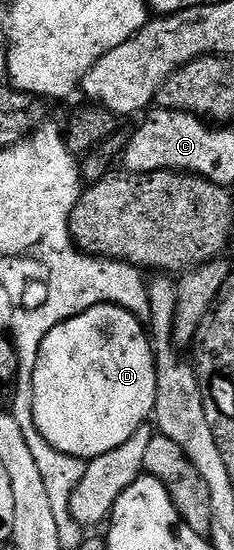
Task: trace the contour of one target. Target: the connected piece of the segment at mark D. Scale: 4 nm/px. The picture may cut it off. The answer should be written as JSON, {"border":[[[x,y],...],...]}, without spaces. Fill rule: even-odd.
{"border":[[[98,304],[49,330],[41,342],[41,350],[37,354],[37,366],[33,370],[33,414],[37,430],[41,430],[41,438],[53,446],[55,454],[59,456],[72,456],[75,460],[86,462],[96,460],[101,454],[109,454],[109,450],[117,450],[124,442],[129,442],[133,434],[142,424],[148,423],[155,415],[157,402],[157,366],[155,365],[155,352],[151,349],[151,338],[144,321],[139,320],[129,310],[116,304]]]}

